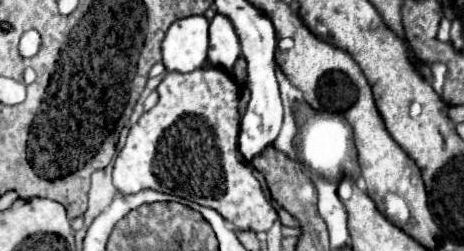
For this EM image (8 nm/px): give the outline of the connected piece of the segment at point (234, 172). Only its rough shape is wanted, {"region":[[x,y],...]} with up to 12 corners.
{"region":[[166,73],[114,161],[154,189],[268,231],[278,213],[238,149],[240,85]]}

